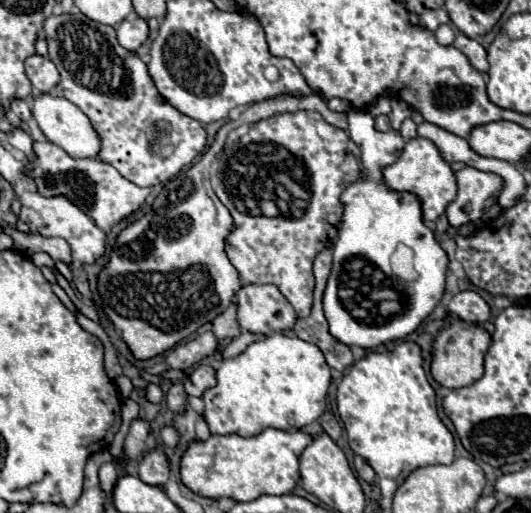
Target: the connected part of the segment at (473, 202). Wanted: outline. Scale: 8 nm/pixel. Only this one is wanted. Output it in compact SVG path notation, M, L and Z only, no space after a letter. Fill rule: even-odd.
M464 167L456 173L458 195L446 207L450 227L458 229L470 223L478 223L482 213L498 199L504 181L494 173L484 173L474 167Z

